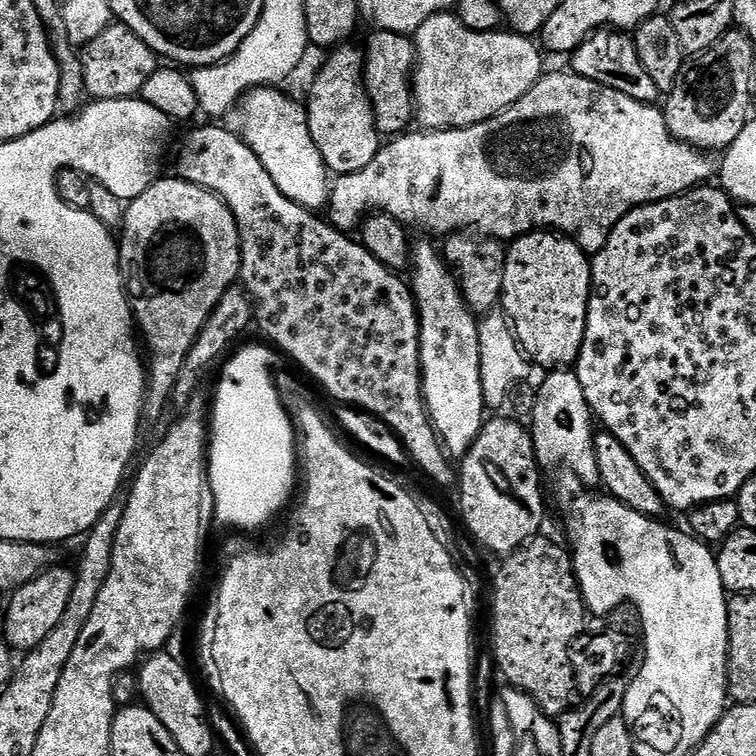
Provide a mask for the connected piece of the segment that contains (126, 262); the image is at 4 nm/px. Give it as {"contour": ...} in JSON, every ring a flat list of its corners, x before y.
{"contour":[[158,179,145,193,130,201,124,209,121,236,118,236,122,279,132,306,135,327,146,349,146,416,152,420,159,418,164,407,169,407,178,374,186,362,186,354,190,354,190,346,194,346,206,318,214,306,218,306,222,294,237,283,240,275,240,231,227,202,196,184,171,179]]}

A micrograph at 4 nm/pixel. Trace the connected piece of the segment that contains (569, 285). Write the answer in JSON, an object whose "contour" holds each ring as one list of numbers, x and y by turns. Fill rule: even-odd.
{"contour":[[537,230,526,236,517,236,507,245,500,304,516,333,520,351,533,365,541,364,544,370,560,370,575,365,586,334,588,295,591,292,592,266,589,257,567,236,552,230]]}

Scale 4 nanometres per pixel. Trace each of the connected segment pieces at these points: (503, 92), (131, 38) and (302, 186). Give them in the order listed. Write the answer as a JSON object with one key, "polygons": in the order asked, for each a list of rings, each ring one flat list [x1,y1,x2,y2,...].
{"polygons":[[[448,12,426,18,414,34,414,43,414,120,424,130,468,128,471,124,482,124,522,99,545,71,545,57,535,39,511,30,475,32,455,14]],[[119,22,110,24,98,38,85,45,81,51,81,60,84,70,85,93,95,100,122,100,137,97,149,80,160,67,159,57,148,44,142,42,132,30]],[[265,86,253,88,243,97,238,108,240,124,244,127,242,138,252,147,254,154,258,154,266,174,270,174,270,178,274,178,274,186,278,186,278,190,282,190,282,194,286,194,286,198,298,202,304,208,323,209,330,199,328,167,324,165,322,154,318,154,318,146,314,146,314,142,310,138,310,126,305,105,301,101,299,104,298,101,291,100,286,93,280,91,284,90,276,86]]]}

